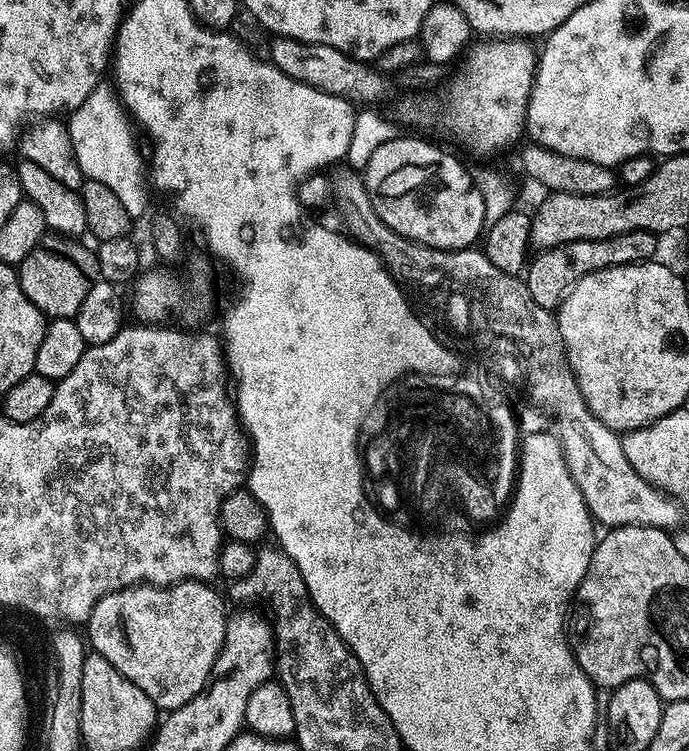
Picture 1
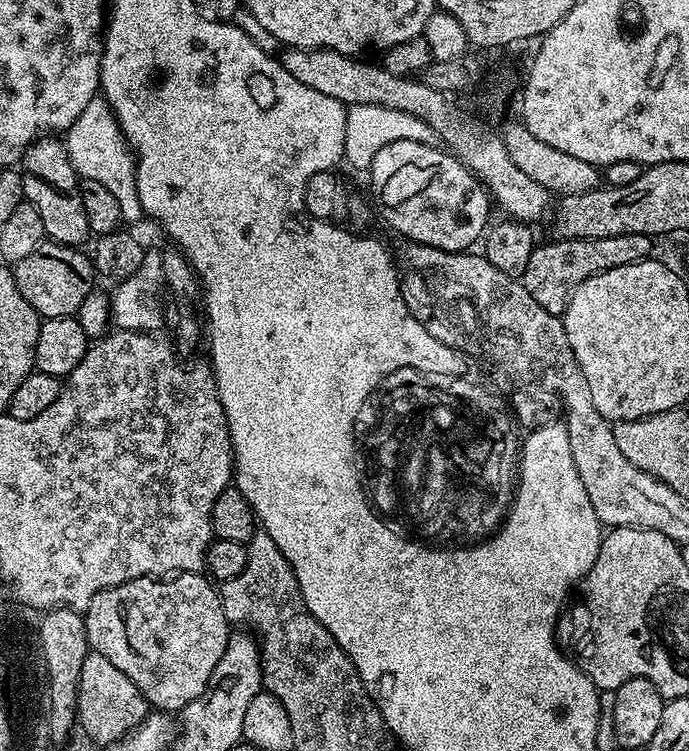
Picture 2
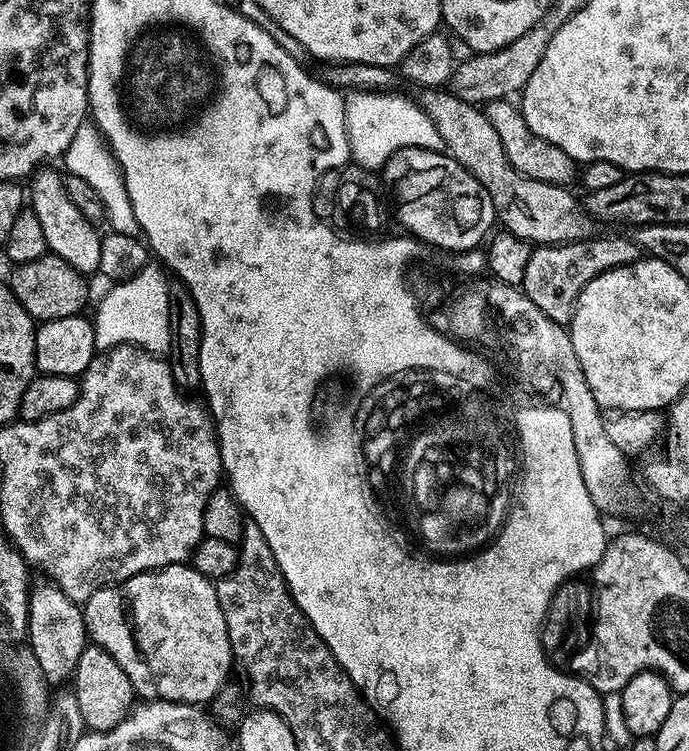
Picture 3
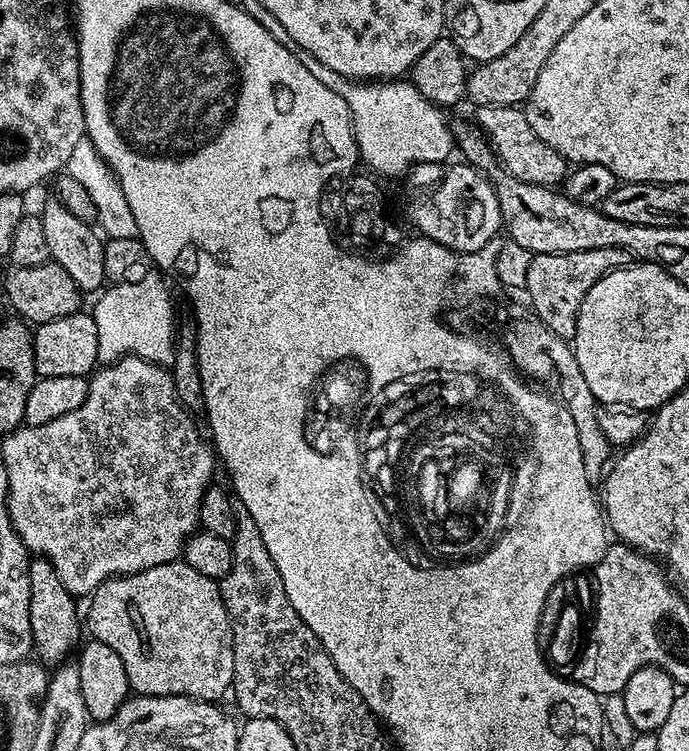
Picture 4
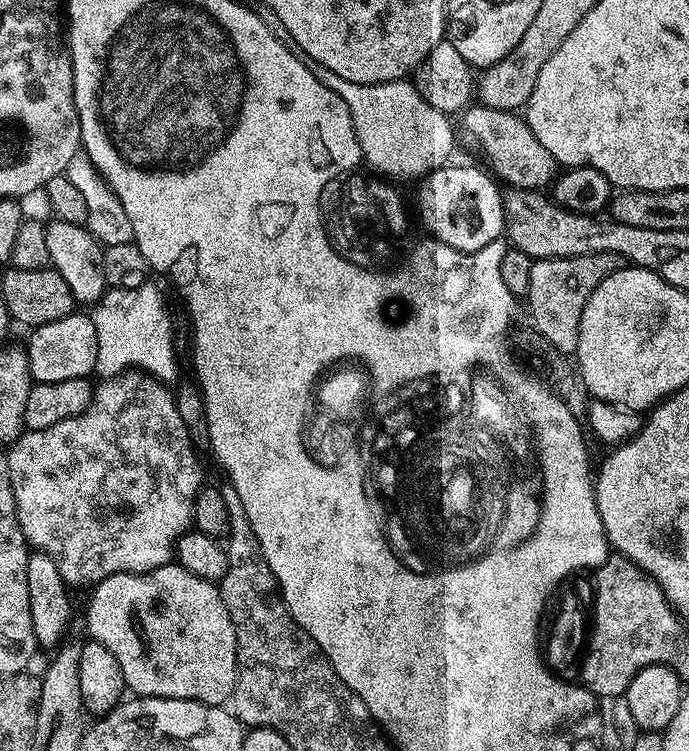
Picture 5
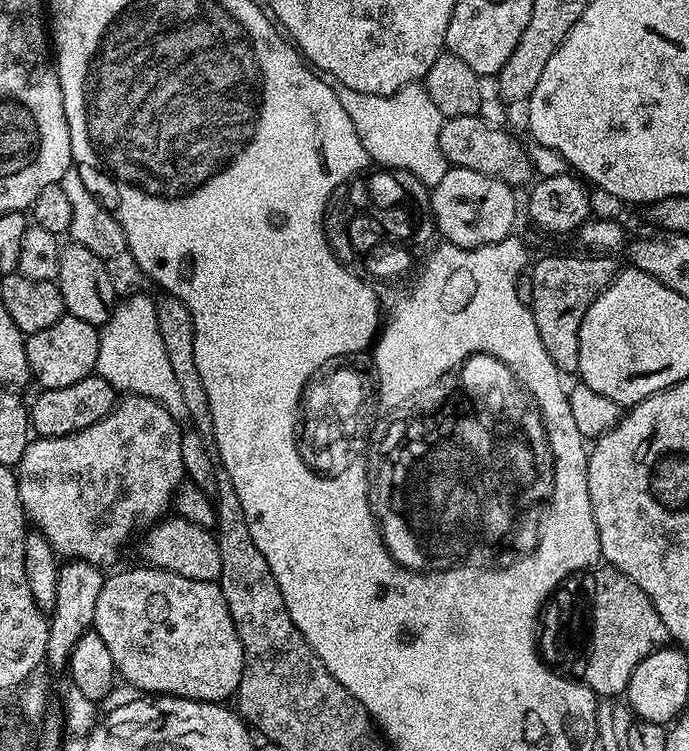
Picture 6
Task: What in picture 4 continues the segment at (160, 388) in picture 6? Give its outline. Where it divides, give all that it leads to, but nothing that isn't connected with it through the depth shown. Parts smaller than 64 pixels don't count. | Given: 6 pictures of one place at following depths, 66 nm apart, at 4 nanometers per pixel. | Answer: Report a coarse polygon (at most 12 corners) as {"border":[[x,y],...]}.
{"border":[[163,275],[112,284],[90,315],[98,361],[171,365]]}

